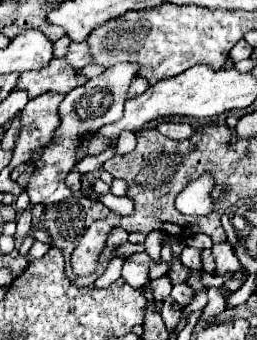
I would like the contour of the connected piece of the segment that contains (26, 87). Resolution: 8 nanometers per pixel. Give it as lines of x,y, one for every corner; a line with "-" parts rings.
52,58
44,70
22,72
16,90
28,92
28,98
36,98
44,92
60,92
68,94
72,88
84,84
86,78
76,78
76,70
66,64
64,58

